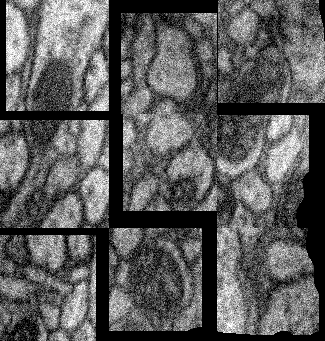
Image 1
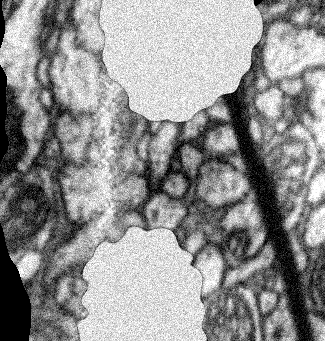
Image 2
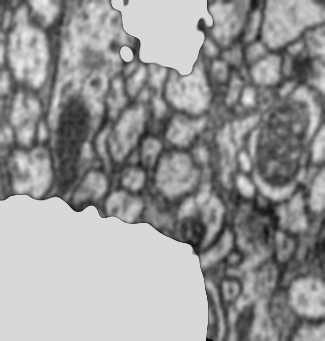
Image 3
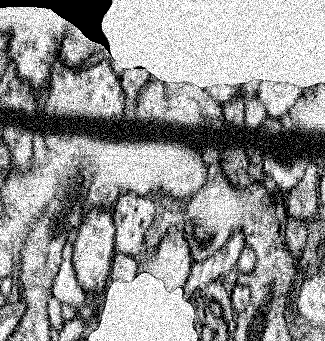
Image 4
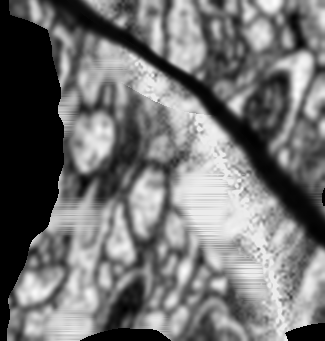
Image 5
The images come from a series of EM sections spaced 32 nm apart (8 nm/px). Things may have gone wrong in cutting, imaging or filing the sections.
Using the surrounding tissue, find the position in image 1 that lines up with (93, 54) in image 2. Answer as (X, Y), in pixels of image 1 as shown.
(20, 8)

